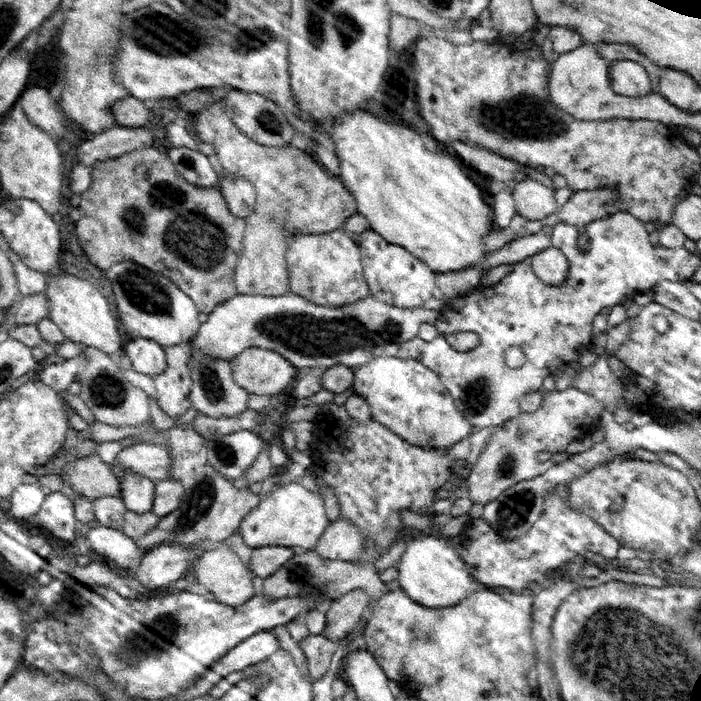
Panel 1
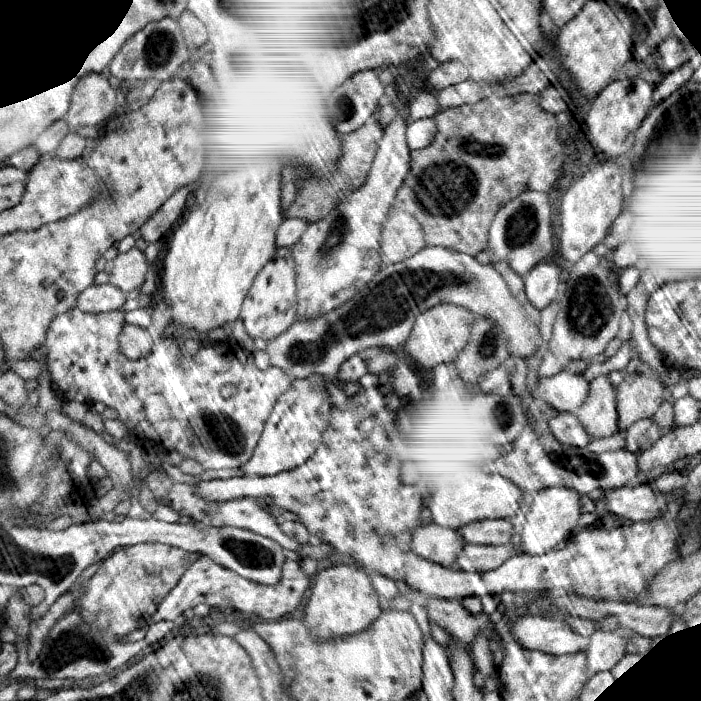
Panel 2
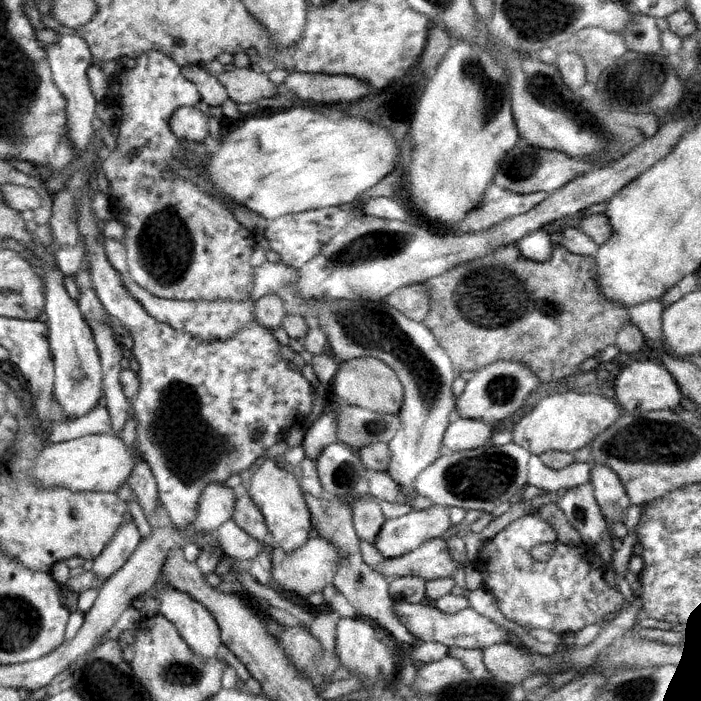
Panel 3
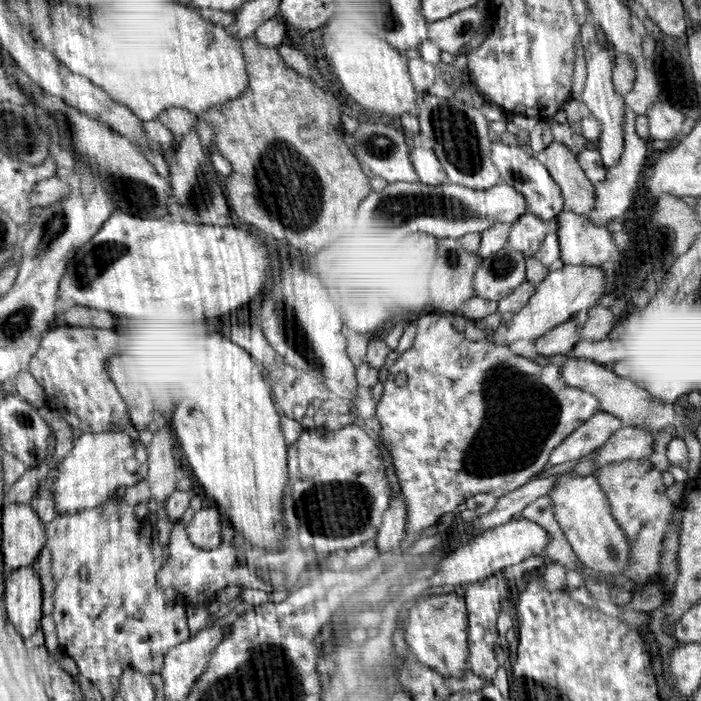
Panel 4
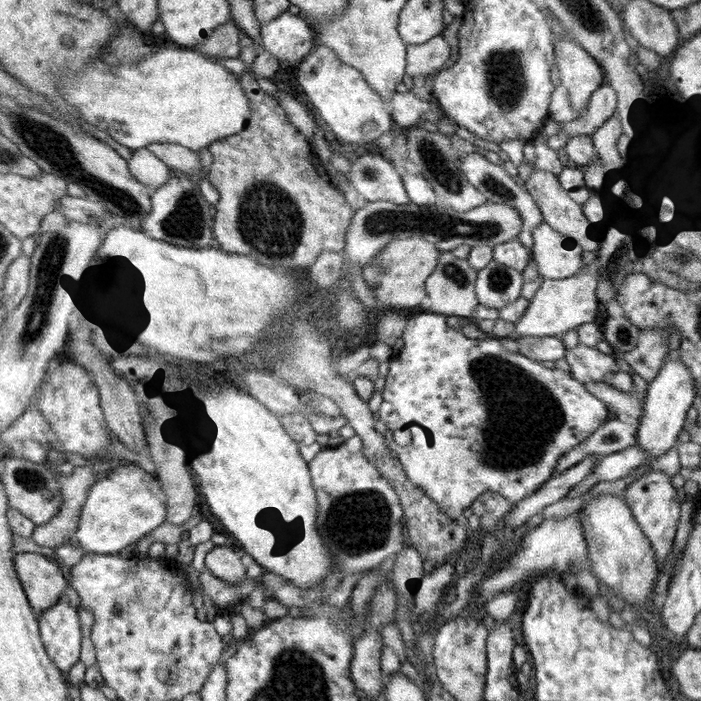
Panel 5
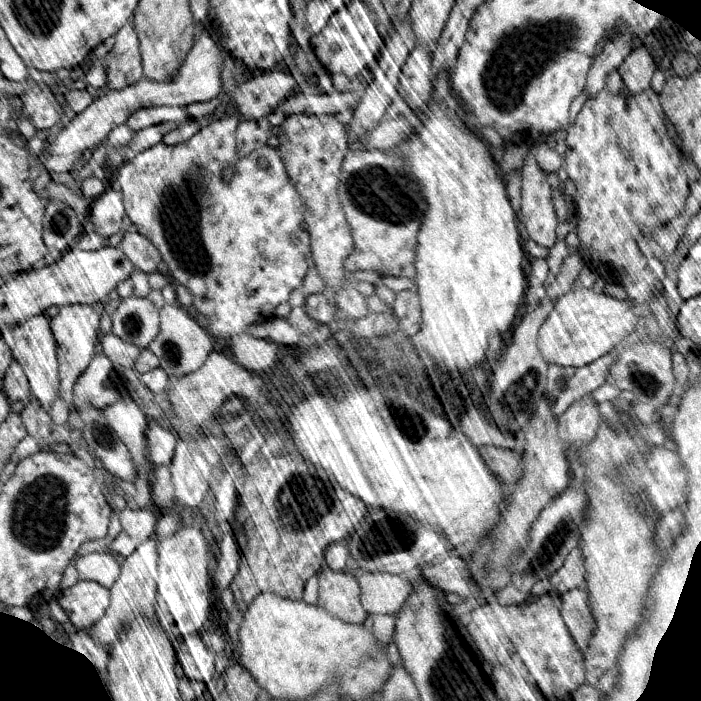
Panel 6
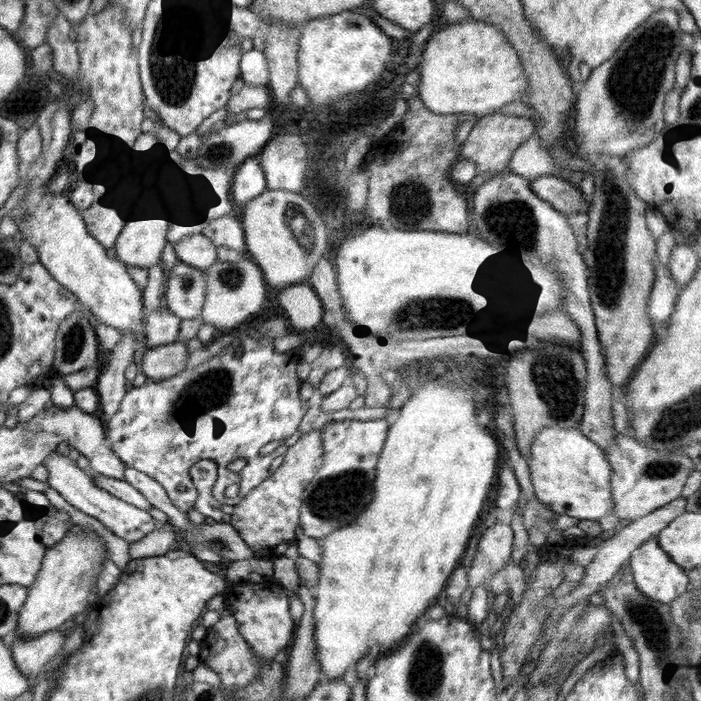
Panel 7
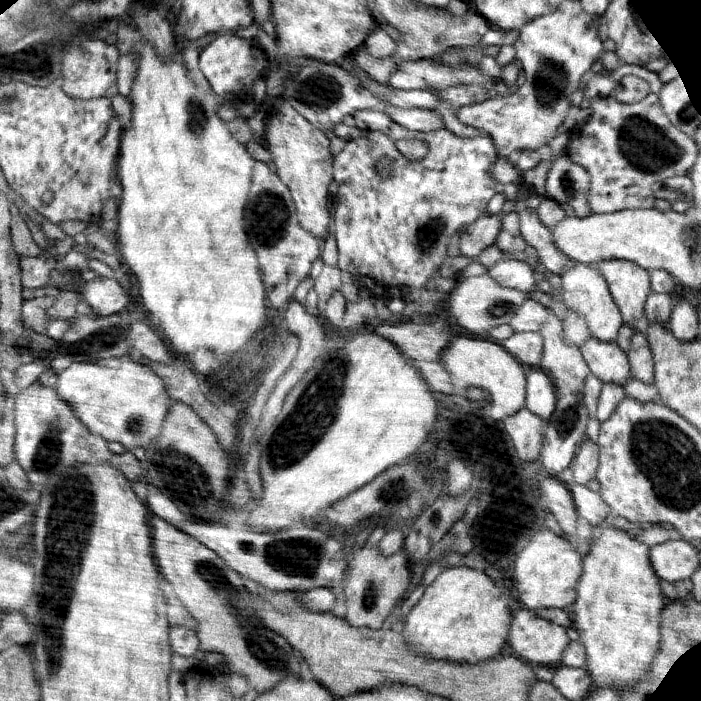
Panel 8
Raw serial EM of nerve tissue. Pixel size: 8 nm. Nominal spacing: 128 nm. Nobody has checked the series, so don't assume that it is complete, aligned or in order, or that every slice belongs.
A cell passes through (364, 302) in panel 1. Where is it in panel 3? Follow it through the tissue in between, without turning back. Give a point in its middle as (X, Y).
(354, 328)

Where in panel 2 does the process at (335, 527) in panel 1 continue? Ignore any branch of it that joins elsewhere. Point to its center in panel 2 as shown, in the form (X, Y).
(434, 544)

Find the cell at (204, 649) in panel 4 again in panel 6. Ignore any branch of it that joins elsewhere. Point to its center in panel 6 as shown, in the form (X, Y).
(611, 57)

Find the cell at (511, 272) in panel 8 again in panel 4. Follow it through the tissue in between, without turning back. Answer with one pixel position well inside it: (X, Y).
(502, 273)

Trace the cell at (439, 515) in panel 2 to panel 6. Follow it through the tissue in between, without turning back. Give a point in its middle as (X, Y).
(81, 275)

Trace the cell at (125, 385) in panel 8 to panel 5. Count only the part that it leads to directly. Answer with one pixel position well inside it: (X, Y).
(129, 504)

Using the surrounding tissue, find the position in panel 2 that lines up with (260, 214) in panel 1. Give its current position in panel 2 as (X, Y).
(380, 186)

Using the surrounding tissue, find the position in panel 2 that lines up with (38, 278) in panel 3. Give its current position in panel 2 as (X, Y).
(161, 545)

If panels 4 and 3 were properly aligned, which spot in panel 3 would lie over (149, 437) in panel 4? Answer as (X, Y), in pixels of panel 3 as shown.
(287, 87)

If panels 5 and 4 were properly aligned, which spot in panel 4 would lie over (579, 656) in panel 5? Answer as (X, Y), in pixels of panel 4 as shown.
(566, 639)

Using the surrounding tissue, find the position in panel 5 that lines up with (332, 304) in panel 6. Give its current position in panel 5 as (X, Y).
(354, 403)

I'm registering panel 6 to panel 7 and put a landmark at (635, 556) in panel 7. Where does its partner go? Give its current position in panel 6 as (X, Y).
(670, 283)

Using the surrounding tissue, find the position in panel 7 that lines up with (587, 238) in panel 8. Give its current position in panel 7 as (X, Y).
(101, 285)

